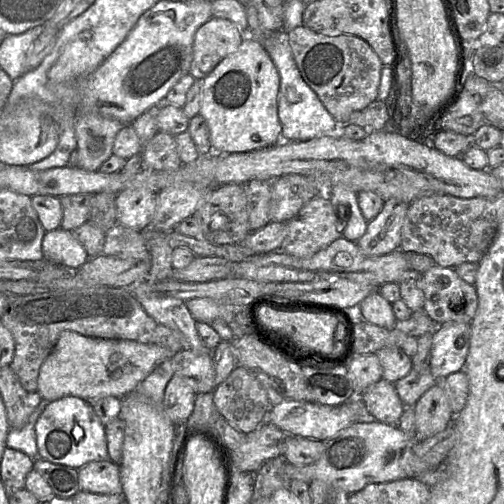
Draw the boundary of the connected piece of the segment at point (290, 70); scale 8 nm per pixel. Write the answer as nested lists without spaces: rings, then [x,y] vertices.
[[[284,30],[276,31],[274,36],[265,39],[261,44],[270,55],[280,76],[278,115],[282,125],[282,140],[305,142],[323,136],[340,136],[338,133],[341,125],[335,121],[302,78],[293,56],[288,33]]]

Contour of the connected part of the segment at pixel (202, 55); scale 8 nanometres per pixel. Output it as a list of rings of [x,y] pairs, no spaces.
[[[211,18],[195,34],[189,74],[197,81],[208,76],[246,39],[246,33],[227,19]]]

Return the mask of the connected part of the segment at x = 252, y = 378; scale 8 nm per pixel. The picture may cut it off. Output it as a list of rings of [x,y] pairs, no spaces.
[[[238,366],[229,377],[213,391],[213,402],[222,417],[233,428],[248,435],[258,429],[272,409],[267,393],[252,371]]]

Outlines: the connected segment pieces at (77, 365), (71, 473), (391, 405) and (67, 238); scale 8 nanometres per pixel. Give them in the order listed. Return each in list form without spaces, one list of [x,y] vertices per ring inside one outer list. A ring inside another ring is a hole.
[[[71,331],[63,332],[40,368],[37,392],[48,402],[67,396],[90,403],[107,396],[123,399],[134,393],[141,382],[171,356],[167,348],[152,343],[96,339]]]
[[[36,458],[34,469],[47,481],[55,497],[72,498],[80,492],[78,469]]]
[[[381,379],[363,390],[360,398],[375,421],[398,426],[405,407],[394,385]]]
[[[63,228],[46,232],[42,249],[46,261],[67,269],[79,270],[90,259],[74,232]]]

